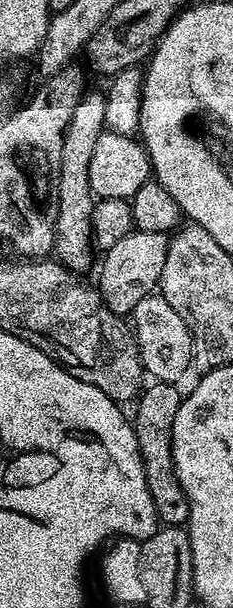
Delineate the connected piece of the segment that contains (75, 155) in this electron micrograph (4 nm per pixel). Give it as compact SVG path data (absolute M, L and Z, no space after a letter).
M105 92L83 93L80 103L76 103L76 111L72 111L72 119L68 119L68 127L64 131L64 147L60 147L58 214L54 224L54 248L52 250L58 264L63 265L75 275L85 274L85 269L94 261L95 250L92 248L94 232L90 216L94 210L96 198L88 183L88 167L92 167L92 154L96 148L96 139L100 139L105 129Z

